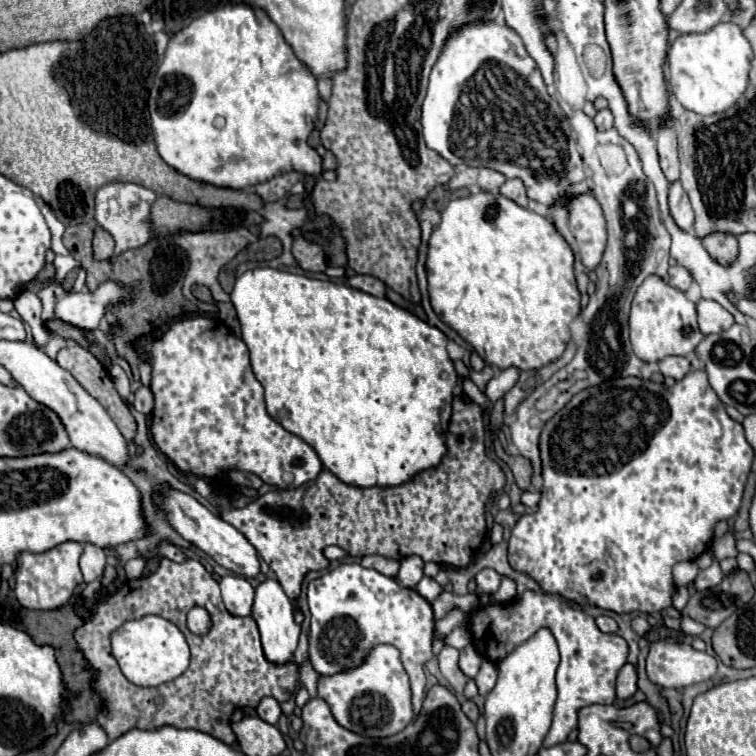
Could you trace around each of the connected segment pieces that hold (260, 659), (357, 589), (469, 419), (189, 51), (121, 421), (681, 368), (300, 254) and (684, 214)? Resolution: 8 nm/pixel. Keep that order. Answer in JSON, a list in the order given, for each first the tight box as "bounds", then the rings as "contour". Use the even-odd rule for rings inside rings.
[{"bounds":[75,558,297,746],"contour":[[[161,558],[155,574],[129,580],[121,590],[101,600],[93,618],[77,628],[75,640],[81,646],[85,658],[99,672],[95,692],[105,700],[105,708],[97,716],[97,724],[107,732],[109,740],[115,740],[133,728],[157,730],[161,726],[173,726],[193,728],[211,734],[227,746],[233,746],[237,738],[231,730],[229,718],[235,708],[255,708],[263,696],[273,696],[277,702],[285,702],[297,690],[297,666],[293,662],[277,666],[265,660],[263,650],[259,650],[259,630],[255,620],[251,616],[231,616],[223,608],[219,584],[197,560],[173,562],[169,558]],[[193,606],[203,606],[211,614],[213,626],[205,636],[189,632],[185,624],[185,616]],[[149,614],[157,614],[173,622],[183,632],[191,648],[191,664],[181,676],[167,684],[157,688],[139,688],[121,674],[119,664],[111,654],[111,634],[123,622]]]},{"bounds":[307,564,433,716],"contour":[[[339,564],[335,570],[312,580],[307,590],[308,605],[311,614],[309,624],[309,662],[319,676],[335,676],[337,672],[345,672],[349,668],[357,668],[363,664],[365,656],[371,648],[379,644],[391,644],[401,652],[401,662],[411,678],[413,688],[413,706],[415,716],[421,708],[425,696],[425,672],[423,666],[433,658],[431,642],[433,642],[433,610],[431,604],[419,596],[413,588],[403,588],[395,578],[389,578],[377,570],[363,568],[361,564]]]},{"bounds":[219,386,505,598],"contour":[[[457,386],[453,396],[453,414],[445,430],[447,454],[437,466],[415,474],[405,484],[391,488],[381,488],[381,486],[359,488],[341,482],[333,472],[323,470],[319,478],[309,484],[289,490],[271,490],[259,496],[257,500],[253,500],[251,504],[247,504],[245,508],[219,504],[221,518],[245,534],[245,538],[257,548],[261,558],[269,562],[285,594],[291,598],[299,596],[303,576],[309,570],[327,568],[329,560],[323,556],[323,548],[331,544],[337,544],[347,554],[357,558],[363,558],[367,554],[379,554],[399,560],[399,550],[401,550],[401,558],[417,554],[425,562],[433,560],[437,564],[443,562],[455,568],[457,566],[465,568],[471,560],[473,550],[477,550],[485,538],[485,502],[493,492],[505,486],[505,474],[499,468],[499,464],[485,454],[485,430],[483,430],[481,408],[475,402],[463,400],[461,392],[463,388]]]},{"bounds":[147,6,321,190],"contour":[[[219,6],[173,34],[147,104],[159,156],[193,180],[243,190],[291,170],[321,174],[321,158],[307,142],[317,120],[317,78],[297,60],[277,24],[261,8]]]},{"bounds":[57,344,135,440],"contour":[[[69,344],[67,348],[59,350],[57,354],[57,364],[65,368],[67,372],[73,372],[75,380],[93,396],[101,402],[101,406],[109,412],[117,428],[127,440],[133,440],[135,436],[135,418],[131,416],[129,408],[123,404],[119,398],[115,384],[111,376],[107,376],[107,370],[103,364],[85,348],[79,344]]]},{"bounds":[659,356,691,380],"contour":[[[669,356],[665,360],[659,362],[659,370],[663,376],[671,376],[675,380],[681,380],[691,368],[689,368],[689,360],[683,356]]]},{"bounds":[291,238,327,272],"contour":[[[295,238],[291,252],[293,252],[295,262],[305,272],[325,272],[327,258],[325,258],[325,248],[321,244],[309,242],[305,238]]]},{"bounds":[669,182,693,232],"contour":[[[675,182],[669,190],[669,212],[681,230],[689,232],[693,228],[693,208],[681,182]]]}]

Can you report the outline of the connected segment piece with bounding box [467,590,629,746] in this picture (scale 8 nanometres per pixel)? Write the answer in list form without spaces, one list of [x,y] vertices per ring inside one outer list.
[[[525,590],[521,596],[507,604],[487,604],[469,614],[467,630],[471,632],[477,652],[499,664],[513,648],[529,640],[537,630],[549,628],[559,644],[561,662],[555,674],[557,699],[553,711],[551,730],[543,746],[555,746],[567,740],[569,732],[577,726],[577,712],[589,704],[615,704],[615,680],[627,662],[629,646],[619,634],[605,634],[597,628],[593,616],[573,608],[569,600],[559,594],[545,594]]]

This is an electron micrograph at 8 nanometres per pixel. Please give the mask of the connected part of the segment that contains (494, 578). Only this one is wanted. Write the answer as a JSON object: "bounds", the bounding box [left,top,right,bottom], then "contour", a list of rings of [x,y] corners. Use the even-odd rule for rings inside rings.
{"bounds":[477,568,501,594],"contour":[[[483,568],[477,576],[477,586],[479,586],[479,592],[481,594],[493,594],[497,588],[499,588],[499,582],[501,582],[501,574],[497,574],[495,570],[491,568]]]}

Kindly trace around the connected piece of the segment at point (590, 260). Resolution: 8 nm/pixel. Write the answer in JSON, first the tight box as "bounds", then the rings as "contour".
{"bounds":[549,194,607,272],"contour":[[[581,194],[577,198],[573,198],[567,206],[557,204],[553,208],[549,208],[551,218],[555,222],[555,228],[561,232],[561,236],[567,240],[567,244],[573,248],[577,264],[583,266],[585,272],[591,272],[597,268],[597,264],[601,262],[601,256],[605,252],[605,244],[607,244],[607,226],[605,226],[605,216],[601,212],[599,202],[595,200],[593,194]]]}

